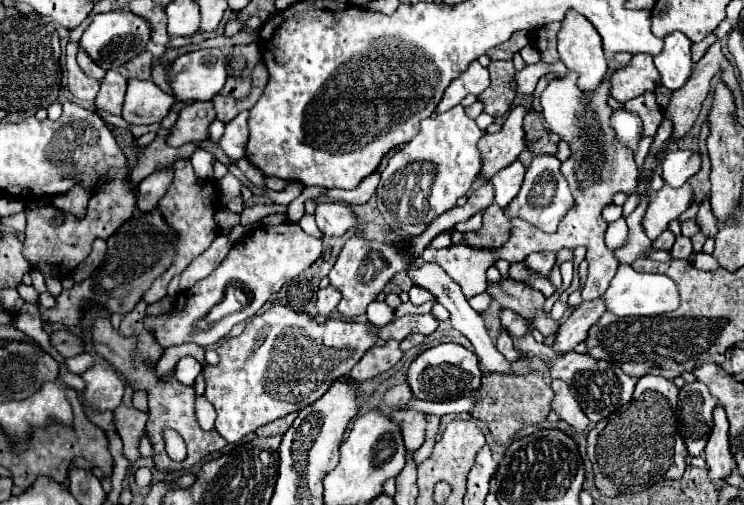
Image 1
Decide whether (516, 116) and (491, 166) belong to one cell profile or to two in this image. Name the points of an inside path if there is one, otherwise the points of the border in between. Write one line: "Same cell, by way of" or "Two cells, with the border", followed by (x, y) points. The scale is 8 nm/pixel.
Same cell, by way of (499, 160)

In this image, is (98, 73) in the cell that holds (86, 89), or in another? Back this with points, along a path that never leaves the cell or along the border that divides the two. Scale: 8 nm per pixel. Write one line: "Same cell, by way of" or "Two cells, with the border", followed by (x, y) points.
Two cells, with the border (80, 48), (76, 56), (76, 60), (79, 64), (79, 67), (84, 71), (84, 74), (86, 74), (87, 77), (90, 77), (91, 79), (101, 82)

